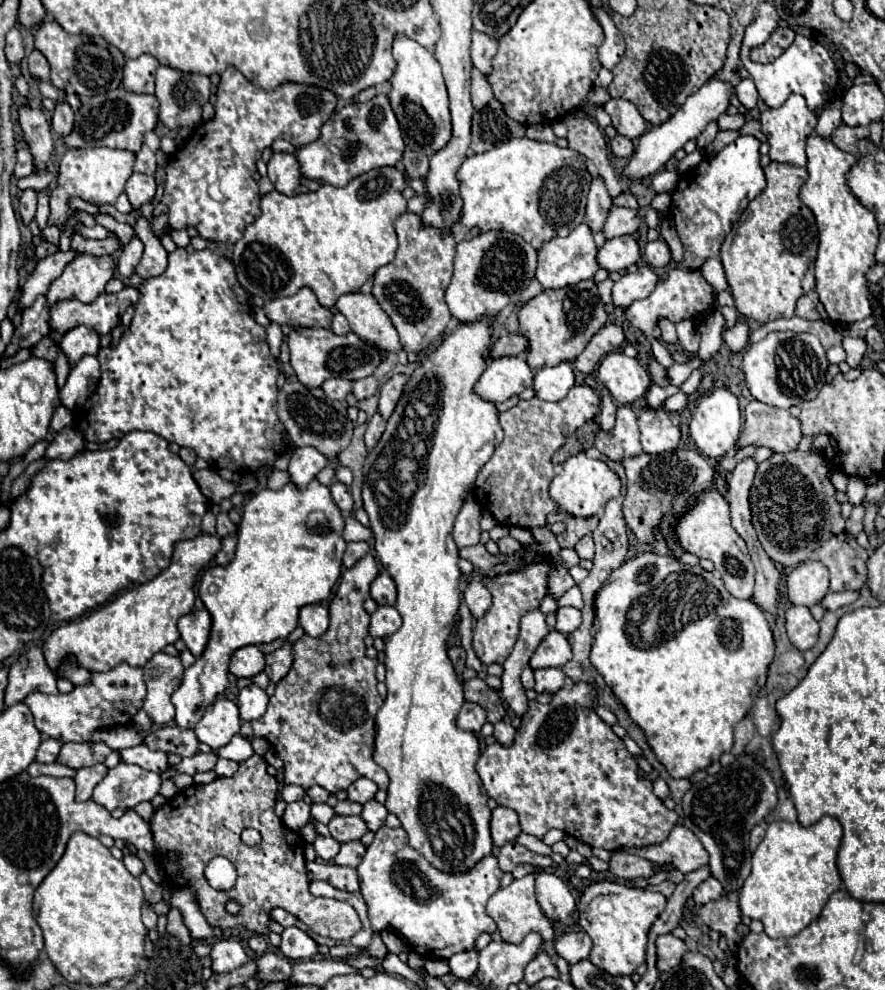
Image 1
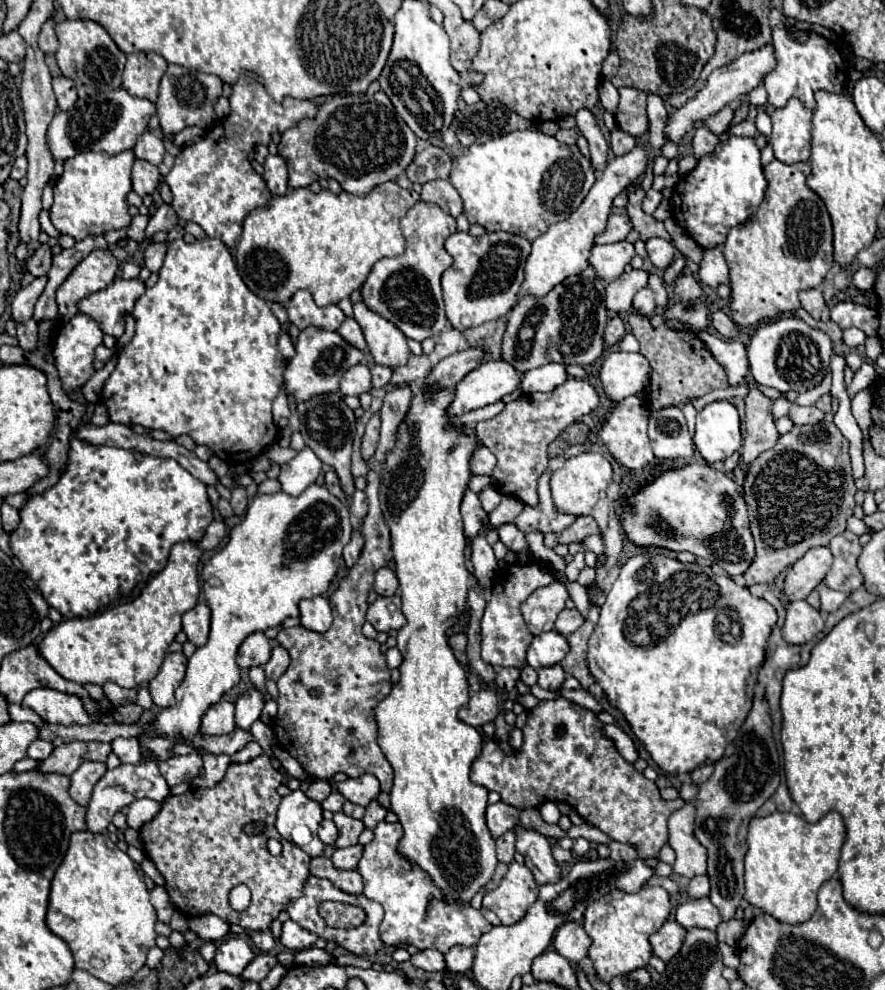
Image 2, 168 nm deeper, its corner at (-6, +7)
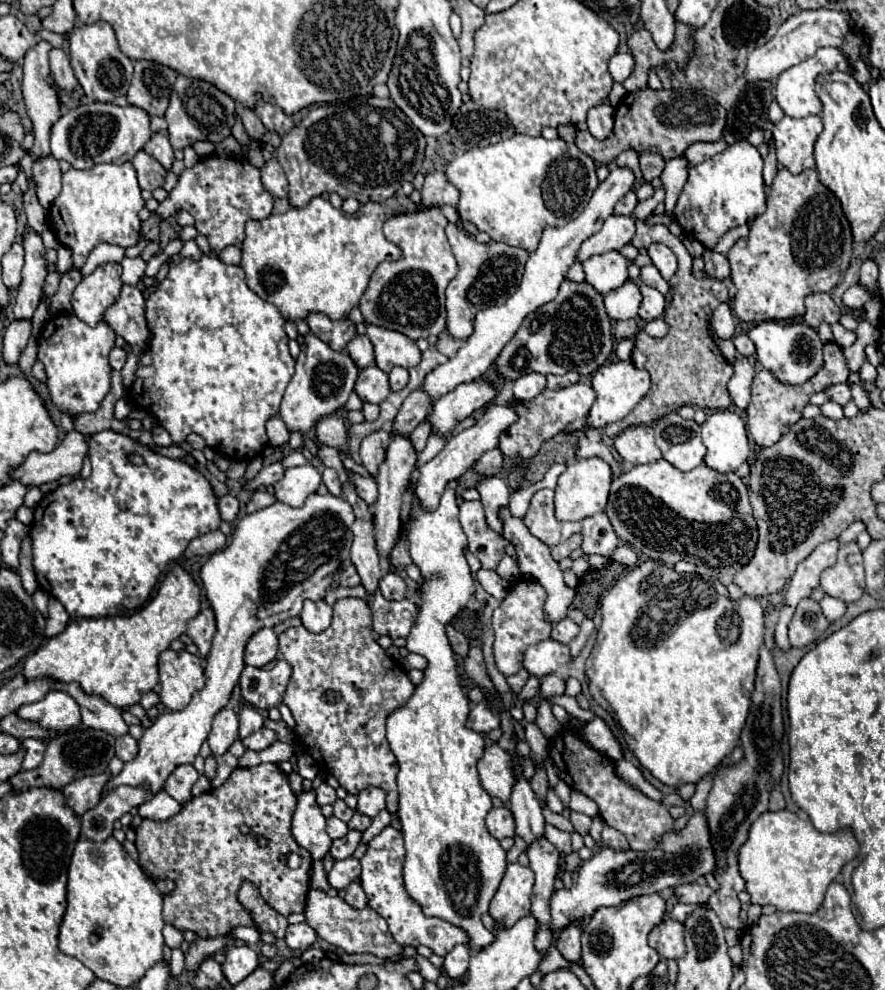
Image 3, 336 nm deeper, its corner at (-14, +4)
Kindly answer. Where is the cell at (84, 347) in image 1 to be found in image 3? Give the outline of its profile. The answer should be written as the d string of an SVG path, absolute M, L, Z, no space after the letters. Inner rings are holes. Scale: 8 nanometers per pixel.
M76 315L52 317L38 337L38 359L46 367L46 383L52 401L70 415L96 411L110 389L108 353L114 347L114 331L100 321L96 327L86 325Z

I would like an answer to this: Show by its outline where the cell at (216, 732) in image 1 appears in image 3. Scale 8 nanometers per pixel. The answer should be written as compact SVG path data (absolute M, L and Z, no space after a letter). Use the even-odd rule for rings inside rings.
M222 709L214 717L208 743L214 755L222 755L238 739L238 715L232 709Z

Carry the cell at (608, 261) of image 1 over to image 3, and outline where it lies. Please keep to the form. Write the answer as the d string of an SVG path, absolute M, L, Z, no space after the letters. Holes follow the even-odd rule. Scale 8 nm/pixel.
M608 251L604 255L594 255L582 265L586 273L586 283L590 283L602 295L606 295L612 289L622 287L628 281L630 261L620 251Z

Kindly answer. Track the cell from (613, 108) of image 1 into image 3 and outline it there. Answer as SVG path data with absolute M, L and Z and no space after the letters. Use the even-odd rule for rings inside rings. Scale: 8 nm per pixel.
M646 87L628 93L620 101L614 115L614 131L608 139L596 141L588 131L578 131L574 143L580 151L604 165L612 163L628 147L636 153L658 153L666 161L670 161L674 157L680 157L696 141L718 141L726 125L726 113L728 111L722 105L718 105L712 97L694 89L652 91L650 87Z

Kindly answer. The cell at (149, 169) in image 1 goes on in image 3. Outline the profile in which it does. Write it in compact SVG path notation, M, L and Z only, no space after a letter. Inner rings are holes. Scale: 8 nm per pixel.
M154 133L150 137L150 141L144 145L144 151L150 153L162 167L166 167L166 169L172 167L172 161L174 161L172 145L170 145L168 137L164 137L162 133Z

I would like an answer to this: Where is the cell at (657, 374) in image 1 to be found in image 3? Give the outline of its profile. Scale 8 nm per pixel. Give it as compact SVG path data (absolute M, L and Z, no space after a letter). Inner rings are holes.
M636 219L636 235L632 239L632 245L642 249L650 247L652 243L664 243L668 245L674 255L678 257L678 271L674 273L670 287L674 299L670 301L668 309L664 311L664 321L670 325L670 331L662 339L654 339L648 333L640 331L634 339L634 351L632 351L632 361L636 367L650 371L652 375L652 387L646 393L646 397L634 407L634 411L616 423L610 423L606 427L606 433L610 437L618 435L626 427L632 425L648 425L666 413L672 413L680 409L682 405L696 405L702 409L728 409L732 399L728 393L728 381L732 377L732 365L724 361L720 349L716 347L710 331L708 331L708 317L712 311L722 303L728 301L728 289L726 283L710 279L710 281L700 281L692 275L692 257L686 251L684 243L674 237L666 225L648 225L642 219Z

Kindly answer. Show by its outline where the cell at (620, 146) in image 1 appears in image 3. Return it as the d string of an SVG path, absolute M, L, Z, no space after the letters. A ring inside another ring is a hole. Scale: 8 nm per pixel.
M626 149L626 151L622 151L622 153L618 155L618 159L616 159L616 165L618 165L618 167L628 167L628 169L632 169L632 171L636 173L638 179L642 177L640 167L638 167L638 153L636 153L634 149Z

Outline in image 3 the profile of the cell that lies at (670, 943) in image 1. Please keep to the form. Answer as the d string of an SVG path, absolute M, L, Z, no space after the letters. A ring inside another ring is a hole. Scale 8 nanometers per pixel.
M666 917L658 927L650 933L650 945L666 959L680 959L684 949L684 925Z

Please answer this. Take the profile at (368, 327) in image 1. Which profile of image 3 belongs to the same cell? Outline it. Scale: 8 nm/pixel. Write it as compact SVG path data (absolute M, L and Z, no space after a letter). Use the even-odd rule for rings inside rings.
M366 325L366 335L370 337L374 345L376 365L390 373L392 367L416 367L420 363L420 349L412 339L406 339L406 335L398 335L396 331L386 331L384 327L370 327Z

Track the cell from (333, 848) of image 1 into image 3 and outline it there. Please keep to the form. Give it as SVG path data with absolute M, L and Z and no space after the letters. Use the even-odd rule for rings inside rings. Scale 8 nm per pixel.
M330 817L328 819L328 825L326 825L326 833L332 839L342 839L348 833L348 825L344 821L340 821L338 817Z

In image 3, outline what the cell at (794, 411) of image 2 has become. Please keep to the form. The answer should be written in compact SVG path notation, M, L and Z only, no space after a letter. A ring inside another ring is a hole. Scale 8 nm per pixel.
M826 401L820 409L822 409L822 415L826 415L830 419L842 419L844 417L842 415L842 407L838 403L834 403L834 401Z

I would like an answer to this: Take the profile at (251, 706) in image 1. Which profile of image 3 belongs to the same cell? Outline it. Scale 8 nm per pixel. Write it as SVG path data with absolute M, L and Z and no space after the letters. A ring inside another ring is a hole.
M244 707L238 717L240 717L240 739L264 727L264 717L256 707Z

